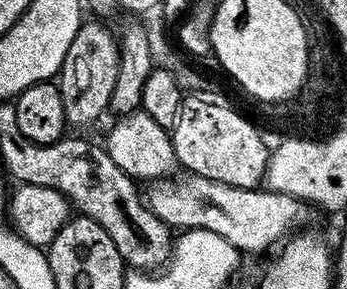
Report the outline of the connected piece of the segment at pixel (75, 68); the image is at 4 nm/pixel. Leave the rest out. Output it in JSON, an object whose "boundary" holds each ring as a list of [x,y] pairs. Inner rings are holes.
{"boundary":[[[100,20],[81,21],[64,57],[58,75],[58,85],[64,101],[64,120],[69,127],[94,125],[104,113],[109,113],[112,105],[120,55],[114,52],[113,39],[104,38],[104,26],[105,23]]]}

